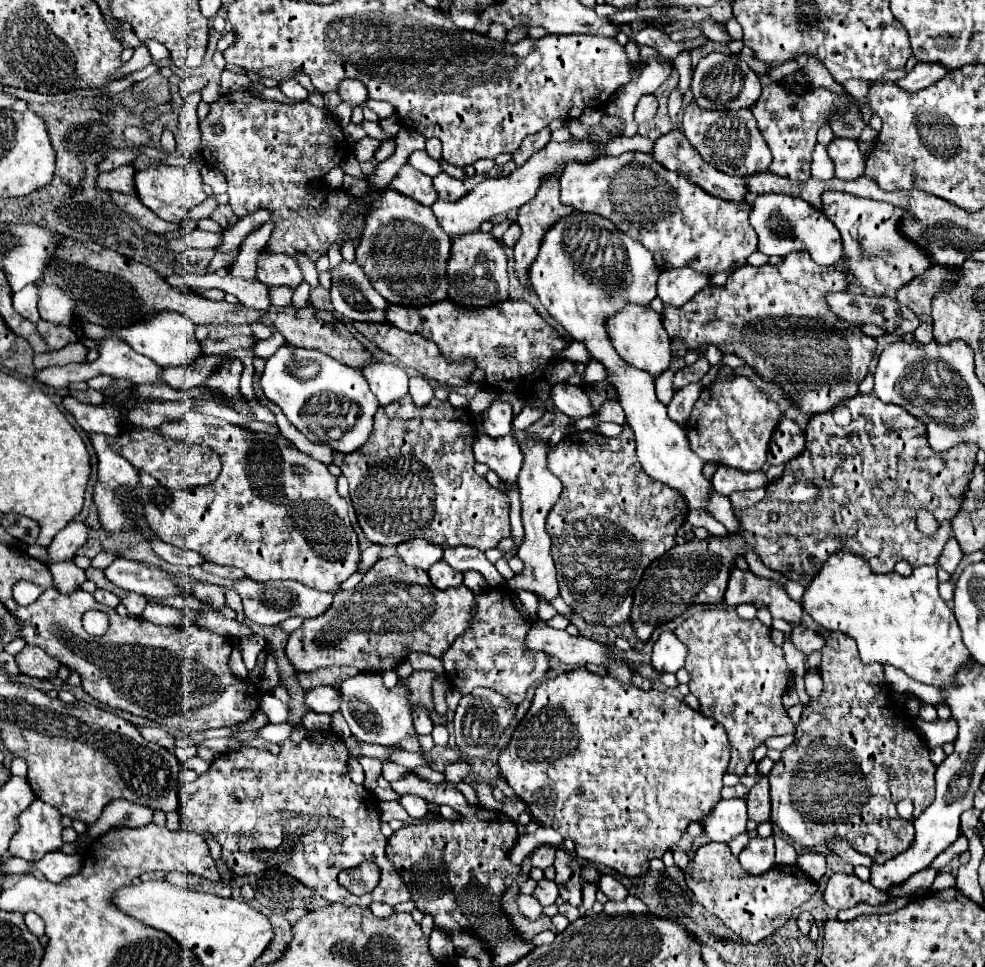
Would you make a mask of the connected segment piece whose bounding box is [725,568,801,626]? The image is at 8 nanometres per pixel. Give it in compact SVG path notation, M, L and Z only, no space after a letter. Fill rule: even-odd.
M733 568L725 592L725 604L735 608L743 602L753 604L757 608L767 606L773 618L781 618L789 624L797 626L801 622L801 604L791 600L783 586L773 580L759 578L749 570L743 572L739 568Z

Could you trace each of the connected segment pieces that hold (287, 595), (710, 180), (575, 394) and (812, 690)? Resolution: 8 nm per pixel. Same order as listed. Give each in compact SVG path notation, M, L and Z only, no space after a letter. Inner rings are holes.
M241 578L241 580L237 580L235 590L243 598L245 616L249 620L253 620L253 622L267 624L267 626L279 624L279 622L287 620L289 616L303 616L303 618L319 616L333 602L333 594L331 592L315 592L313 588L307 588L307 586L303 586L299 582L291 582L291 580L283 580L279 584L275 584L275 582L259 584L259 582L253 582L249 578Z
M667 132L665 136L661 136L661 138L655 142L653 156L655 156L655 160L659 160L659 164L663 164L667 170L679 172L679 174L685 176L689 182L697 184L699 188L703 188L705 192L709 192L709 194L715 196L715 198L721 198L721 200L727 200L727 202L737 202L737 204L743 204L743 202L747 200L749 188L747 188L745 178L727 176L725 172L721 172L721 170L717 170L715 166L707 164L681 132Z
M555 384L549 390L549 398L553 400L555 408L565 412L571 418L585 418L591 416L595 410L589 404L587 394L573 384Z
M809 670L805 674L805 688L807 688L807 694L811 698L817 698L821 692L823 692L823 682L821 682L821 676L813 670Z

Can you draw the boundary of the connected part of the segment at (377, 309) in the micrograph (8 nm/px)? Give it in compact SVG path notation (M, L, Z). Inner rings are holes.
M341 260L341 264L331 270L331 304L335 312L349 320L363 322L385 322L383 312L389 302L375 292L367 274L357 262Z

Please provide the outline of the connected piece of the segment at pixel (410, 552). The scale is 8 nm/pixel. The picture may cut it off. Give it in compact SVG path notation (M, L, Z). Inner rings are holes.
M411 540L397 546L397 556L411 568L431 568L431 564L439 562L443 558L443 550L437 544L431 544L427 540Z

